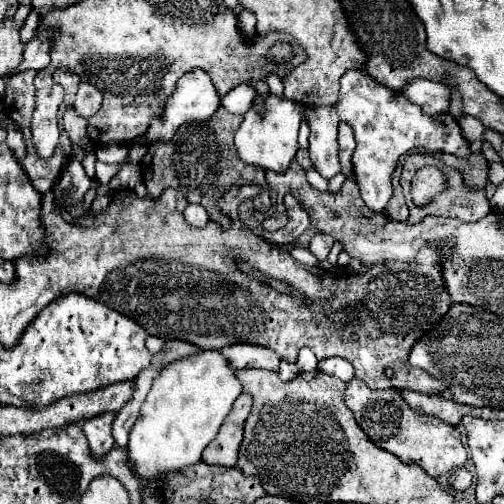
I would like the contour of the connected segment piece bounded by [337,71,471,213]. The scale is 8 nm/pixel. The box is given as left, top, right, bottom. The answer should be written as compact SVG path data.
M347 71L341 77L337 115L355 131L355 141L357 141L353 153L355 183L359 187L361 199L373 213L381 213L387 207L393 195L391 177L397 169L399 157L407 153L407 145L425 151L439 151L439 153L453 153L453 155L471 153L469 143L461 135L459 123L449 113L427 115L417 105L413 105L401 91L393 91L373 81L373 77L369 77L363 71Z

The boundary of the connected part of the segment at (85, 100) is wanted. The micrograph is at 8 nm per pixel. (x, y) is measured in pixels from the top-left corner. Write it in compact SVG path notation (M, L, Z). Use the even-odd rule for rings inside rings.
M79 83L79 91L77 91L77 97L75 97L75 103L73 103L73 107L75 107L75 111L81 115L81 117L91 117L91 115L95 115L97 111L99 111L99 107L101 107L101 103L103 103L103 93L97 89L97 87L93 87L91 83Z

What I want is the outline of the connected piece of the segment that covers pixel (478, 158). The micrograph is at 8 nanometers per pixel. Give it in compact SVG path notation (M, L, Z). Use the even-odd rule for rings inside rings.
M471 153L471 157L445 155L445 163L455 165L469 186L485 187L485 175L489 171L489 161L485 159L483 153Z

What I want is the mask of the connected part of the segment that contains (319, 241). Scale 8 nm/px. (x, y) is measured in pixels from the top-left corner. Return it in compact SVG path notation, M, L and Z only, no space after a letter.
M317 233L309 245L311 253L317 257L317 259L327 259L331 247L333 247L335 239L331 235L325 235L325 233Z

